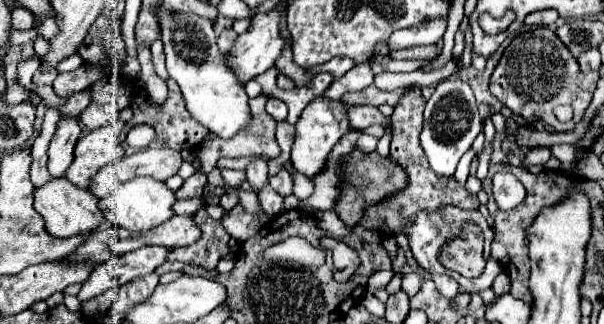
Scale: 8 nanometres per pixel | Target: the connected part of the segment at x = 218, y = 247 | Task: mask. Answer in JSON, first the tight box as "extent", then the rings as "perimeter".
{"extent":[167,209,231,269],"perimeter":[[[199,209],[193,215],[193,221],[197,221],[197,227],[201,229],[201,239],[197,239],[193,245],[171,249],[167,261],[181,261],[203,269],[215,269],[217,261],[229,253],[227,243],[231,237],[219,221],[213,221],[207,215],[205,209]]]}

